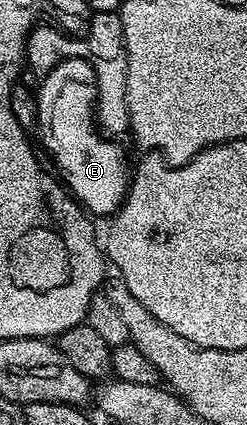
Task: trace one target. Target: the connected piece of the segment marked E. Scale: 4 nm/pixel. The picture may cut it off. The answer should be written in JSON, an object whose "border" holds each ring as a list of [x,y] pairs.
{"border":[[[84,57],[59,61],[59,65],[55,65],[55,69],[51,69],[40,80],[41,88],[39,86],[36,88],[37,121],[35,131],[41,134],[42,145],[49,150],[50,157],[57,162],[58,169],[56,168],[56,170],[73,198],[85,208],[90,216],[112,217],[121,210],[121,205],[129,193],[131,174],[129,175],[129,159],[125,156],[124,149],[117,144],[120,142],[116,138],[106,137],[102,134],[95,122],[96,82],[97,68],[92,62],[88,63]]]}

